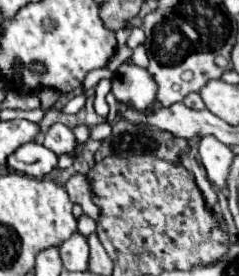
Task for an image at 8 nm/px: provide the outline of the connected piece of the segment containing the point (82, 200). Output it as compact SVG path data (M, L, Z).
M73 175L73 177L67 181L65 189L67 189L71 201L73 201L73 203L79 203L89 217L93 217L93 219L99 217L99 209L95 207L93 199L91 199L91 189L89 189L89 183L87 183L85 175Z

